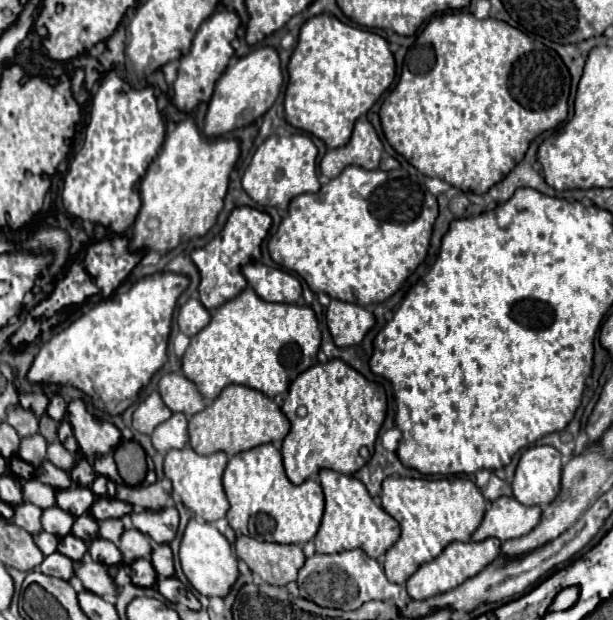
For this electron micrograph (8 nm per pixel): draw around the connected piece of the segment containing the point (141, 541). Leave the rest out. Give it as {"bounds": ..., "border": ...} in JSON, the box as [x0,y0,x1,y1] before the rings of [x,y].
{"bounds":[120,523,152,565],"border":[[[126,523],[126,531],[120,539],[124,565],[132,565],[136,559],[150,559],[150,549],[152,549],[152,541],[146,535],[138,533],[138,529],[134,529],[130,523]]]}

